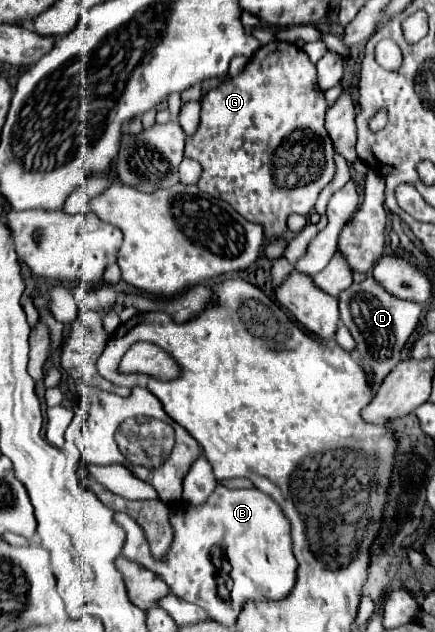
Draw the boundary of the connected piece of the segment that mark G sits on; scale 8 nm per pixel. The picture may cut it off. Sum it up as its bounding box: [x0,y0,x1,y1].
[186,41,334,239]

